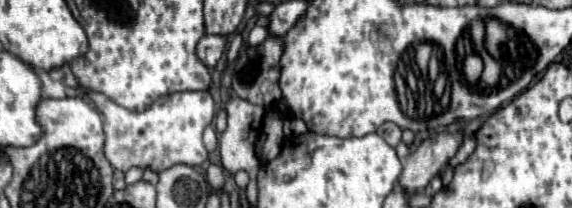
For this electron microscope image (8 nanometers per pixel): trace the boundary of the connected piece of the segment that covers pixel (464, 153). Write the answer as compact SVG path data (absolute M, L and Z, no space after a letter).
M474 135L465 136L464 142L459 148L457 154L449 161L449 165L455 167L464 163L466 159L474 152L476 148L476 137Z

